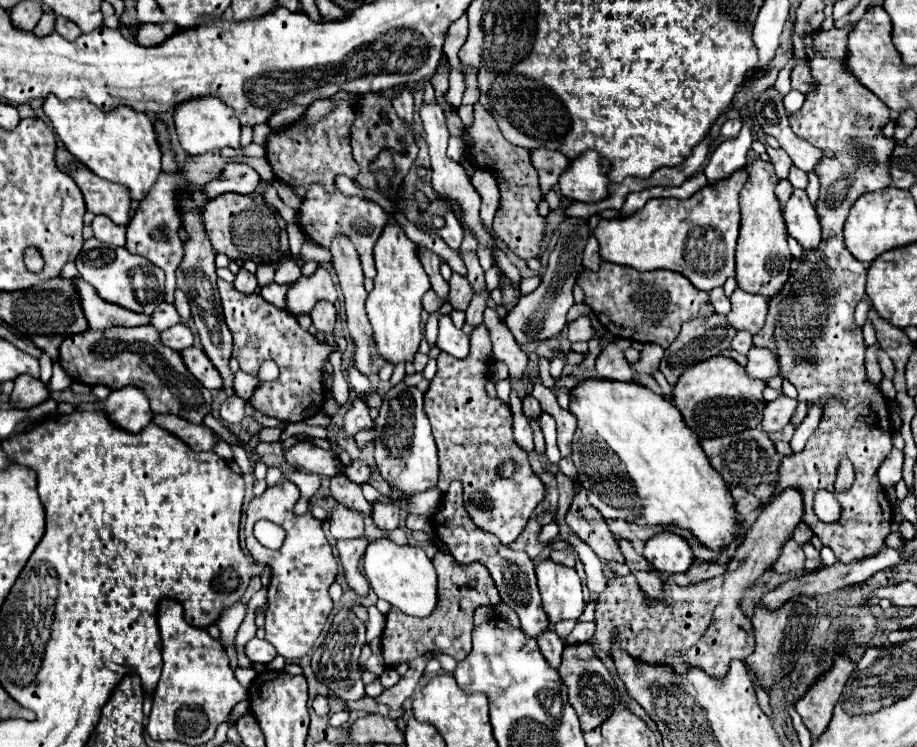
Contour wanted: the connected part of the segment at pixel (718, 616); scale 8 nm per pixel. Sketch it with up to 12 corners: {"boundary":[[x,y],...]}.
{"boundary":[[784,488],[722,576],[608,580],[594,644],[722,678],[754,652],[740,598],[802,522]]}

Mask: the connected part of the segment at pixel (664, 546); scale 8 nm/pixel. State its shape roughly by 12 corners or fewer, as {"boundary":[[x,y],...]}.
{"boundary":[[672,532],[650,538],[644,558],[662,580],[694,562],[688,542]]}

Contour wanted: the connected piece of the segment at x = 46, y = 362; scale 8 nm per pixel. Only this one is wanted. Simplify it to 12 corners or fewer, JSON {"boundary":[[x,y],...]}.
{"boundary":[[44,351],[38,360],[40,379],[48,386],[53,362]]}

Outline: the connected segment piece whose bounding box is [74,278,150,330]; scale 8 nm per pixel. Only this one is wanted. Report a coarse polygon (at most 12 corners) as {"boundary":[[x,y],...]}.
{"boundary":[[74,278],[92,330],[150,324],[150,316],[110,304]]}

